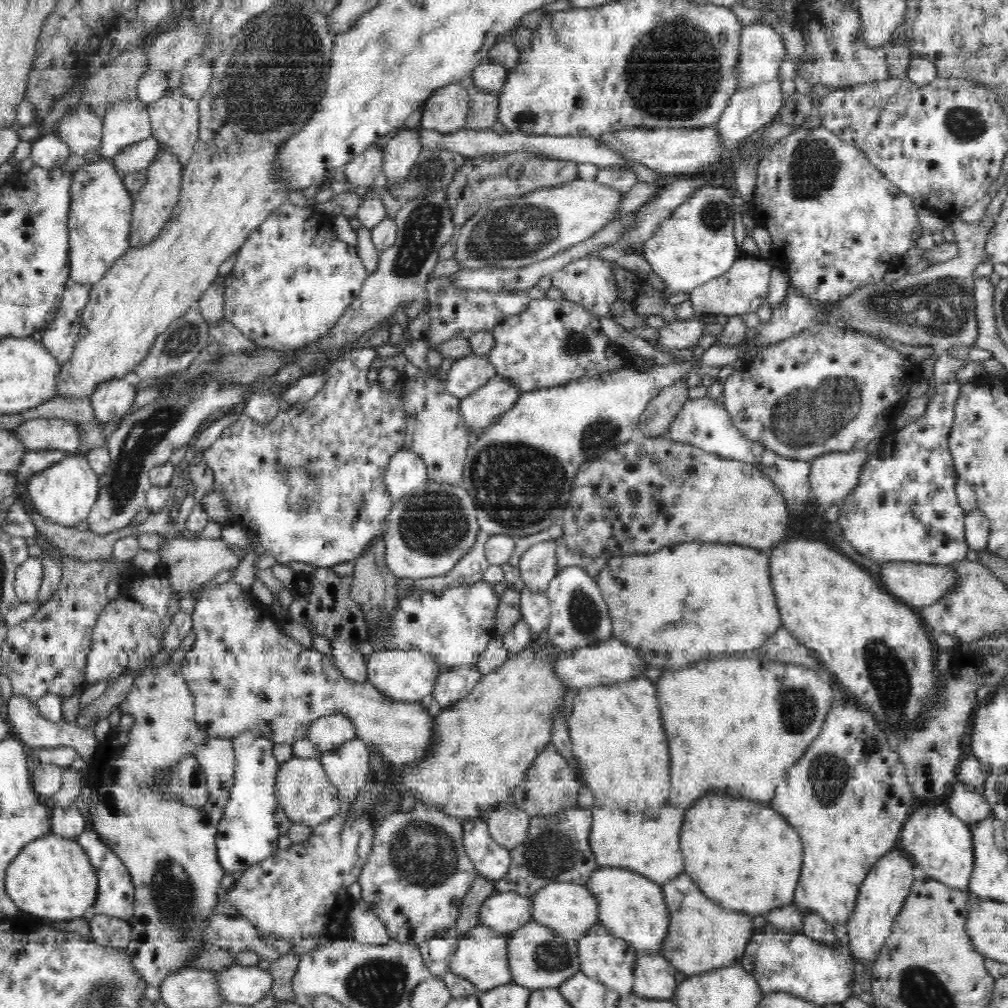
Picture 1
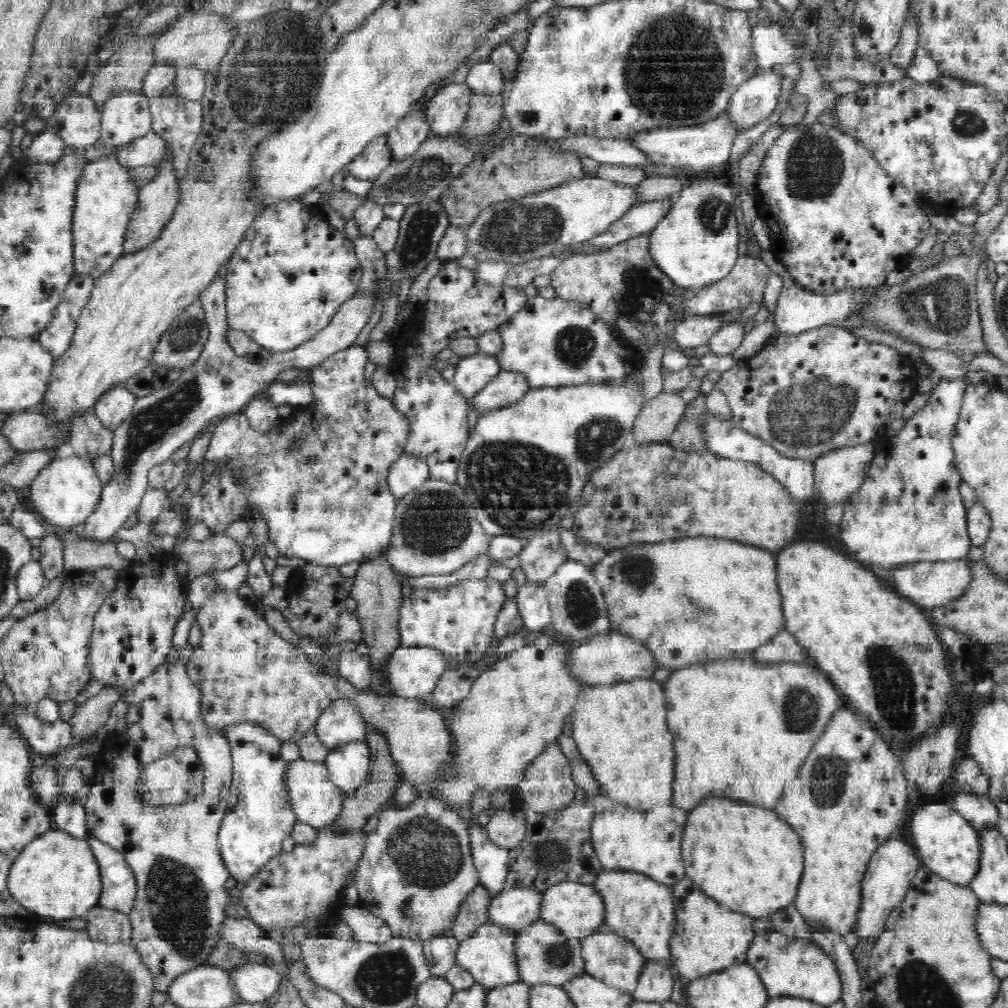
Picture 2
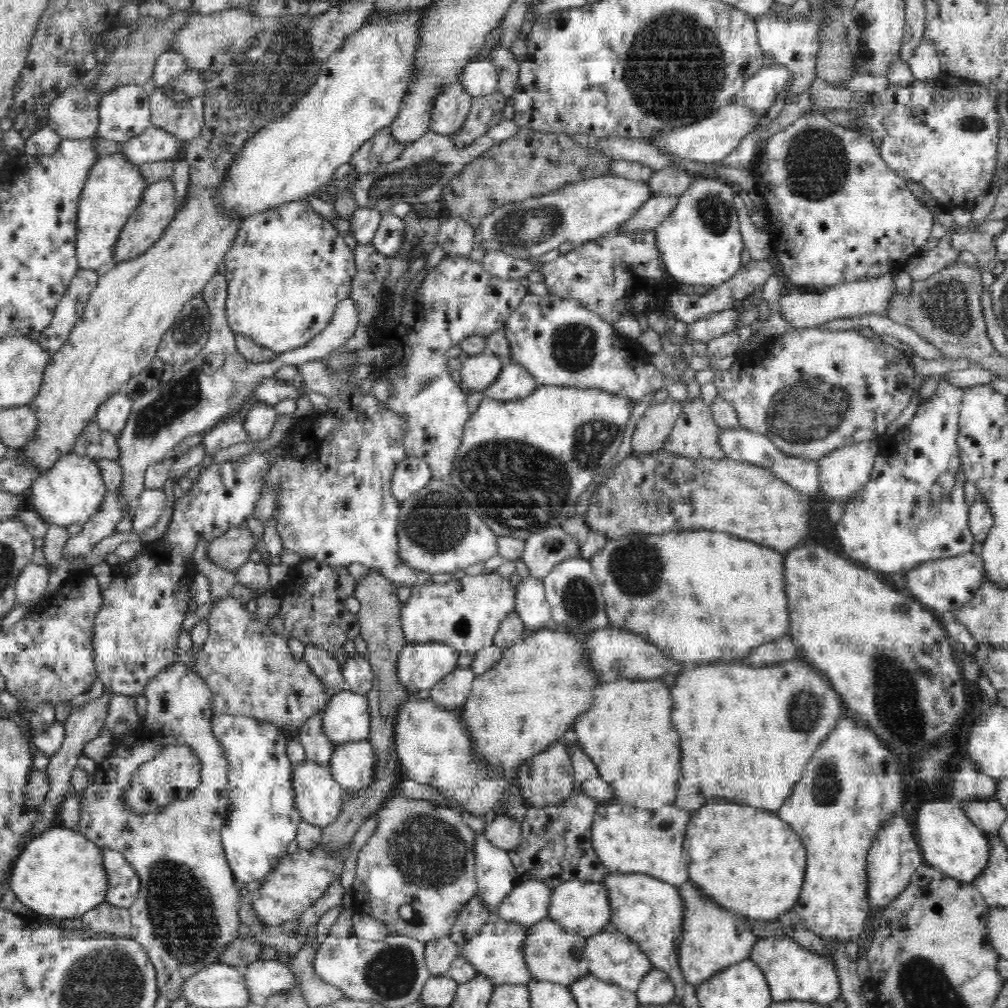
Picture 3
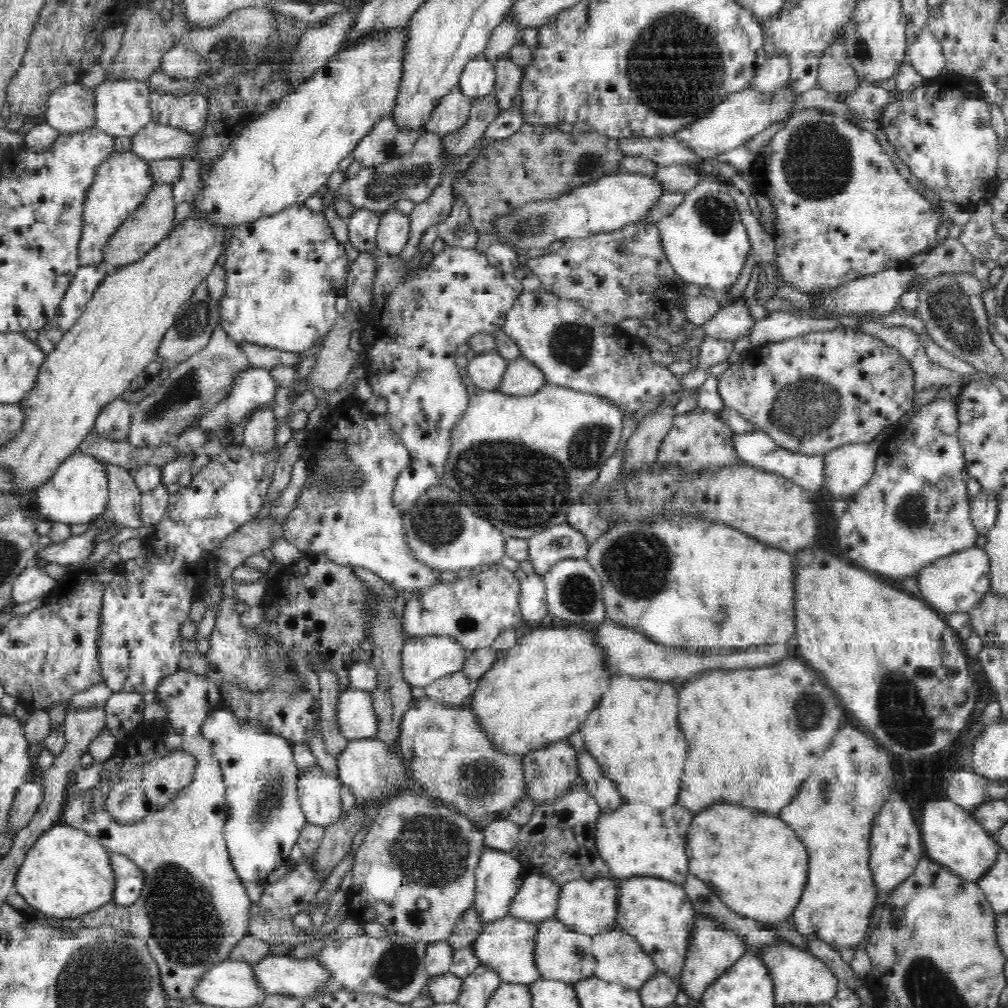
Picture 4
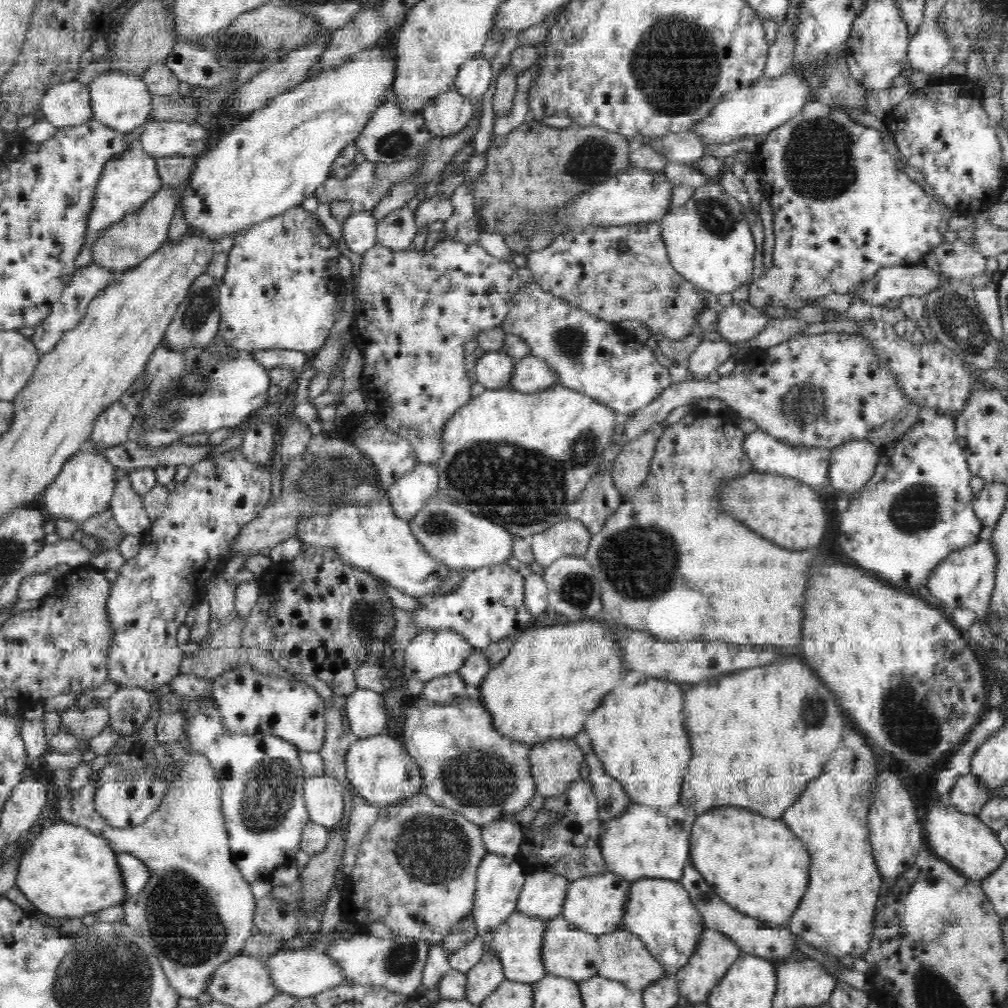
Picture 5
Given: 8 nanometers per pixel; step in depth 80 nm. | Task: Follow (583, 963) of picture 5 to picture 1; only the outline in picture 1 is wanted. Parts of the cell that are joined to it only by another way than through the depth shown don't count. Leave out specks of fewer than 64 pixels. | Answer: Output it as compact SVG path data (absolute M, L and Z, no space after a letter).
M532 920L508 934L507 949L512 982L532 991L557 988L580 970L577 941L562 938L551 928Z

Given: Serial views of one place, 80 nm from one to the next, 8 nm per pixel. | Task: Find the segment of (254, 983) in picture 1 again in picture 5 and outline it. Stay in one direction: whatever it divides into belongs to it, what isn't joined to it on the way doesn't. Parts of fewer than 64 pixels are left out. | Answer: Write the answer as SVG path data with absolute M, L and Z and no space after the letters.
M305 947L285 951L278 950L265 958L265 965L274 988L280 993L292 995L298 999L320 994L320 991L346 982L339 963L335 962L335 959L331 958L327 951L319 952L314 947L311 949Z

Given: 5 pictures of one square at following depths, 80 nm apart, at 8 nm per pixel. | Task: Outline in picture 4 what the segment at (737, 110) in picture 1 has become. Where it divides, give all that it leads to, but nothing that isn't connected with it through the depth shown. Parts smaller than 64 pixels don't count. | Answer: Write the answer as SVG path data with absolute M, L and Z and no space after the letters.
M775 50L773 57L766 60L756 71L754 80L748 87L760 91L776 91L789 83L790 65L781 50Z

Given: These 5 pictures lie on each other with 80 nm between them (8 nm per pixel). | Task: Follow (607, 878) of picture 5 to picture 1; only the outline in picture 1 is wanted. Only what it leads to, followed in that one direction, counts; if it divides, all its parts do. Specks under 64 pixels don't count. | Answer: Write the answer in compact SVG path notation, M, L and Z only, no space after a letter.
M552 882L531 896L531 920L554 930L562 938L578 940L599 920L599 902L585 885L577 882Z

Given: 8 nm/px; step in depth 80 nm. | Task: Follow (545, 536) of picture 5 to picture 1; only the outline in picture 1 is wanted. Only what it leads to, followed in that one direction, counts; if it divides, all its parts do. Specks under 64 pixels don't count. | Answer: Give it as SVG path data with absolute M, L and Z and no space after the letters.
M556 540L533 544L519 559L519 569L525 588L533 592L548 590L548 584L559 572L556 564Z

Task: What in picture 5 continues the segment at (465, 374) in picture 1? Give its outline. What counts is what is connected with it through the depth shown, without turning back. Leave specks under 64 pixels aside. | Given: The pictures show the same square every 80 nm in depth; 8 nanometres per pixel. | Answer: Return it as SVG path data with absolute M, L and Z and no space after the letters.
M502 350L485 351L479 359L476 359L471 371L473 380L486 389L506 388L510 385L515 362L516 359Z

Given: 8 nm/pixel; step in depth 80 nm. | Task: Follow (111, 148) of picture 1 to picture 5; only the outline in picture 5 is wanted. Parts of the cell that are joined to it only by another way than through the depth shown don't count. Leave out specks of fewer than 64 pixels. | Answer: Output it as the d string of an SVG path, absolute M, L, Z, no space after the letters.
M109 70L98 75L88 87L93 118L106 127L131 132L151 118L151 94L144 80L136 75Z

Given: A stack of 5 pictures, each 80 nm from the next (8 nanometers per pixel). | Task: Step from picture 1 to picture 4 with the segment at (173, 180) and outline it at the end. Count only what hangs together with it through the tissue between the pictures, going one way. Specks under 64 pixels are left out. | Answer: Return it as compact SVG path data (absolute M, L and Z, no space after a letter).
M157 184L139 208L130 213L128 218L109 236L108 242L103 247L102 261L118 269L134 265L168 236L170 229L175 224L174 218L173 184Z

